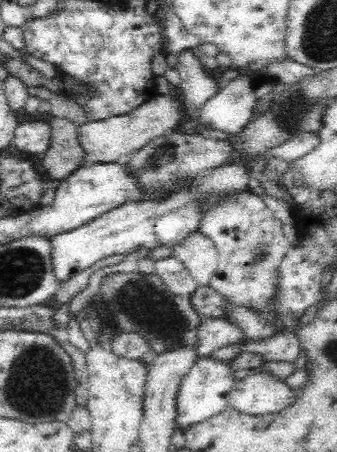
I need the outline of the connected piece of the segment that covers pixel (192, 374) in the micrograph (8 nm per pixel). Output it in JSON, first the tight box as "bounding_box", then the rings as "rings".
{"bounding_box":[175,357,236,433],"rings":[[[199,357],[179,385],[175,400],[176,430],[184,433],[189,427],[222,413],[229,405],[229,396],[236,381],[233,373],[226,361]]]}

